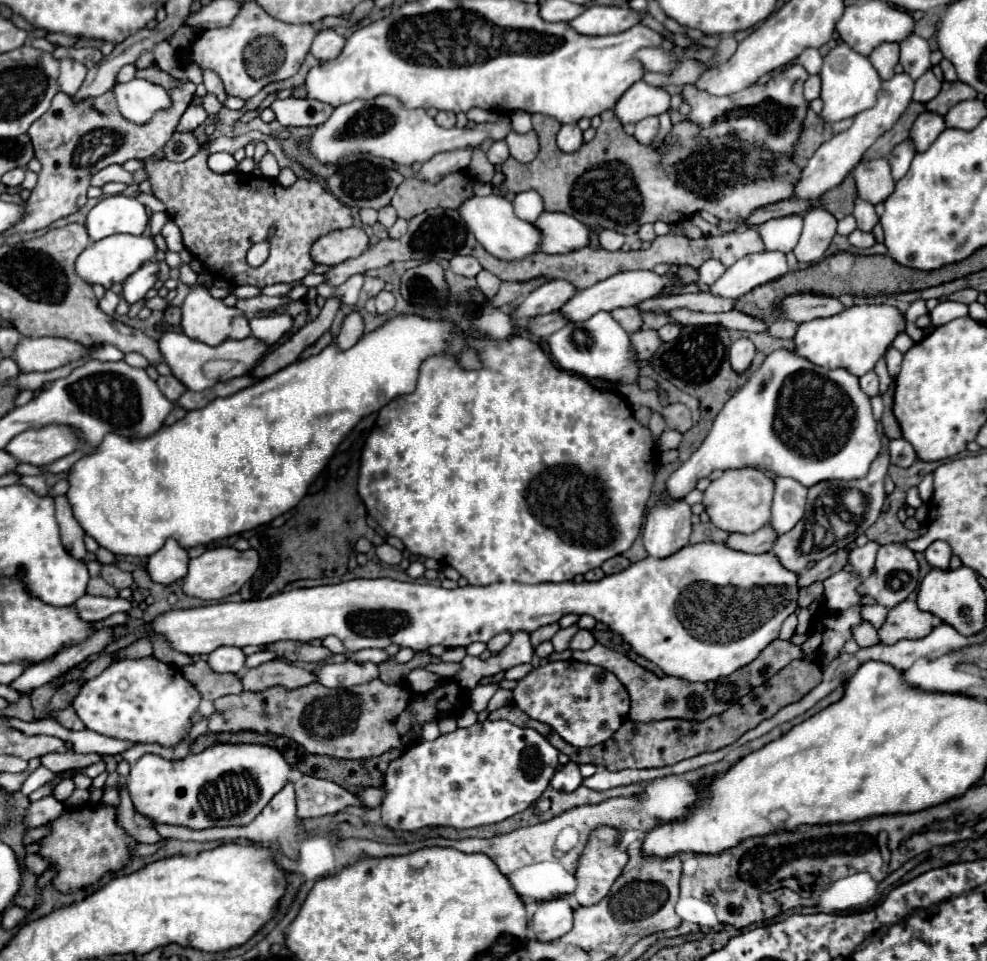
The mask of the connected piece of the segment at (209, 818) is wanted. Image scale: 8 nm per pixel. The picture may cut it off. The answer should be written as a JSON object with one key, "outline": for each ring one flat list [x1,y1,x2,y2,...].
{"outline":[[214,743,200,753,188,753,184,759,170,761,160,755,146,753,138,763,132,765,126,787,130,791,134,809,156,823,168,825,186,825,190,829,208,829,208,827,230,827,230,825,248,825,268,801,288,783,288,773,292,771,284,755,268,745,254,743]]}

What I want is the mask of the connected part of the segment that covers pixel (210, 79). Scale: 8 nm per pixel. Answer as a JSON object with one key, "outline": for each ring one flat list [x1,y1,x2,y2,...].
{"outline":[[204,69,204,85,206,85,208,93,214,93,214,95,224,103,224,99,226,99,226,95,224,95,224,85,222,85,222,79,220,79,214,71]]}

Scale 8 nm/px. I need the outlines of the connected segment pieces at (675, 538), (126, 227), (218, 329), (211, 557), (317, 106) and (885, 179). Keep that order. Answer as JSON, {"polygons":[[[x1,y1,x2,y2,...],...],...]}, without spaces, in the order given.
{"polygons":[[[660,497,654,507,648,509,642,539,648,555,670,557,682,549,692,533,692,511,684,499,664,499]],[[112,195,104,197,96,207,90,209,86,219,88,237,92,241,100,241,114,233,142,235,148,225,146,207,138,203,134,197]],[[204,285,192,287,188,297,182,303,182,331,188,337,194,337,206,345,220,345,226,339,242,339,250,335,250,325,246,315,236,309,224,305,222,299,216,299,210,295,210,291]],[[210,547,200,557,190,561,188,575,184,577,184,593,206,601,220,601,232,593,238,593,240,587,256,573,258,565,260,557,256,549,238,551,234,547]],[[276,99,270,109,276,115,276,121,284,127,310,127,322,125,334,111,332,105,314,99]],[[884,157,858,163,854,169,854,179,856,179,858,197,872,205,886,201,894,191,890,165]]]}

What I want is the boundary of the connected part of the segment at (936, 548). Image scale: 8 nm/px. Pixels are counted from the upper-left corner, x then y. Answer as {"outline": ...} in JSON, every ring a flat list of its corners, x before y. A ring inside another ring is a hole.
{"outline":[[934,541,926,551,924,551,928,563,932,567,938,567,938,569,948,569,950,567,950,545,946,545,946,541]]}

